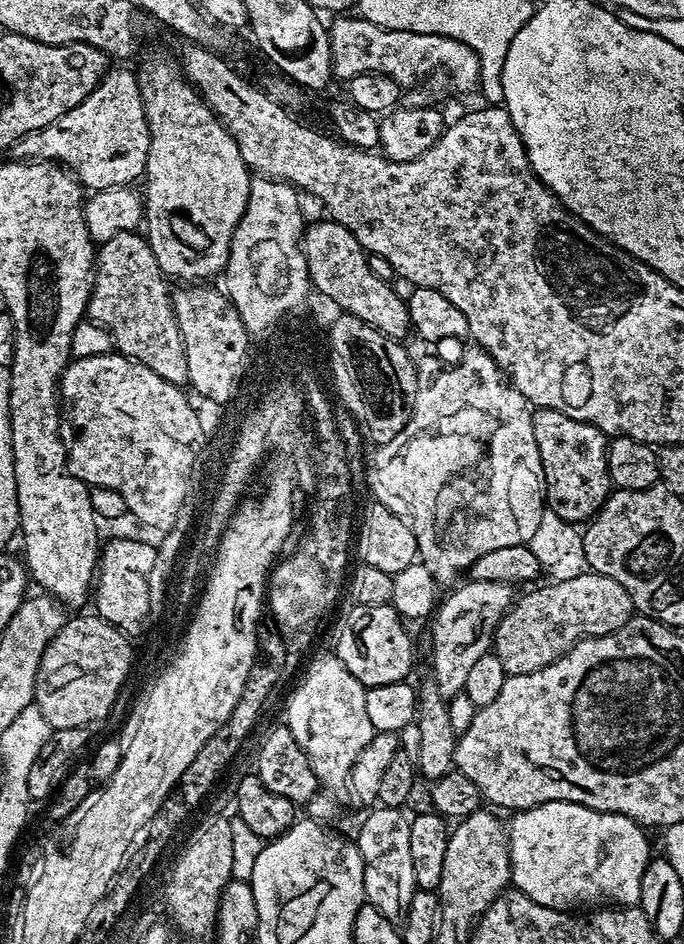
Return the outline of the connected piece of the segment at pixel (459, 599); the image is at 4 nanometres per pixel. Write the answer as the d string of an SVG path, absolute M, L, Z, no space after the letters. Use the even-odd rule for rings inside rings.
M469 579L461 588L453 587L448 597L439 601L431 617L432 623L432 672L441 685L466 682L466 673L478 658L489 655L493 645L493 632L498 625L497 617L513 603L513 585L495 584L490 581Z

